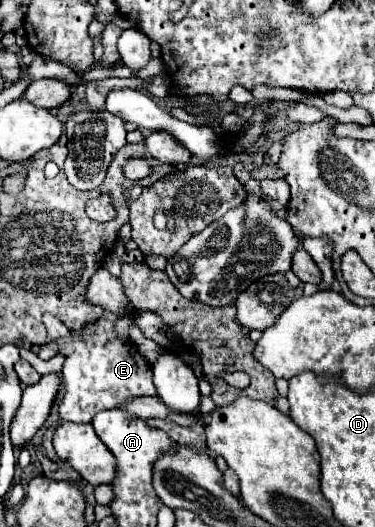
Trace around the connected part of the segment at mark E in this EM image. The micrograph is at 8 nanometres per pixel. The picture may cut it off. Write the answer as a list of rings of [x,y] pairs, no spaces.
[[[104,312],[94,324],[88,326],[88,330],[72,332],[72,336],[58,338],[55,344],[52,342],[41,347],[38,356],[43,360],[49,360],[57,354],[64,354],[66,362],[62,368],[62,386],[64,386],[64,398],[58,406],[60,418],[70,422],[90,422],[92,416],[106,408],[116,408],[130,396],[154,396],[154,384],[152,384],[152,366],[136,352],[136,348],[120,338],[114,336],[114,322],[118,314]]]

